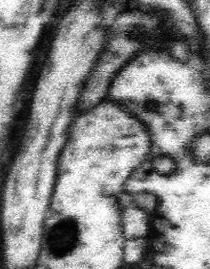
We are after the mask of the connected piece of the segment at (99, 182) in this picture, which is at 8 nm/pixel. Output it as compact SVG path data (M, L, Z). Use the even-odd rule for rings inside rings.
M102 101L102 103L98 103L94 109L90 109L90 111L84 111L84 113L80 113L80 115L76 115L76 119L74 119L74 123L72 123L72 129L70 129L70 133L68 133L68 143L64 145L64 149L62 149L62 155L60 155L60 167L58 167L58 171L60 171L60 175L58 175L58 179L56 179L56 187L54 187L54 195L52 195L52 203L50 203L50 213L52 215L64 215L64 219L84 219L86 215L88 215L88 211L90 211L90 207L96 203L96 201L100 201L100 199L104 199L104 197L116 197L116 201L118 201L118 195L120 193L128 193L128 191L124 191L124 183L130 179L130 175L132 175L132 171L136 171L134 167L140 167L146 159L148 159L148 155L152 153L152 137L150 137L150 131L148 131L148 127L134 115L134 113L126 113L124 111L126 107L124 105L116 105L116 101Z

